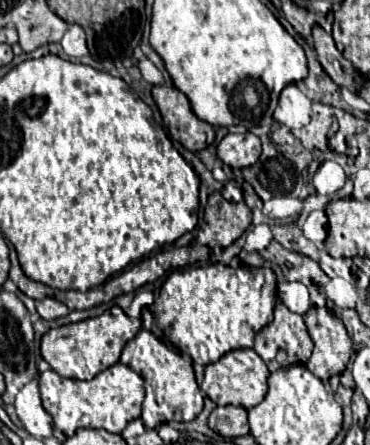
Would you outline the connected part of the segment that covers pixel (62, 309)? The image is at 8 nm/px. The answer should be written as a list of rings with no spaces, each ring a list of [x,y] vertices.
[[[44,298],[36,302],[36,310],[44,320],[56,320],[60,316],[66,316],[70,310],[66,308],[66,304],[54,300],[54,298]]]

